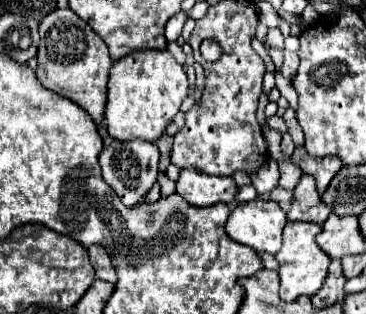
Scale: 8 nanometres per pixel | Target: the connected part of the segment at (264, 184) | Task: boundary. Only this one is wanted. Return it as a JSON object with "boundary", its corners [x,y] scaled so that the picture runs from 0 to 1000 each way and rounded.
{"boundary":[[[730,510],[719,522],[713,541],[702,541],[702,554],[686,554],[691,592],[702,599],[708,618],[740,611],[757,586],[762,586],[762,541],[757,541],[757,516],[751,510]]]}

